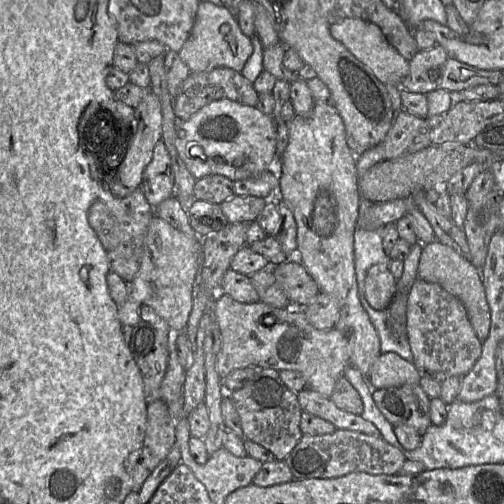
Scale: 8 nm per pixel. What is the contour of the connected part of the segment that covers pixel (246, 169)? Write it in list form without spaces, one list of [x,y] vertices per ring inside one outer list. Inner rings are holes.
[[[230,99],[213,101],[186,121],[178,119],[176,148],[196,180],[216,174],[233,182],[256,177],[275,167],[276,144],[272,117]]]

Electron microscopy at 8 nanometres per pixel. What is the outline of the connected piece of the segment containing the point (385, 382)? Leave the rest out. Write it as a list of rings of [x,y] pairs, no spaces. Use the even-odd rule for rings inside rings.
[[[382,353],[373,363],[367,381],[373,389],[419,384],[422,373],[413,362],[396,353]]]

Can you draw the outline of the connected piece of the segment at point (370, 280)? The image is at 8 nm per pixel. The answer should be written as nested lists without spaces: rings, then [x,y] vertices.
[[[373,265],[366,274],[364,296],[375,310],[386,310],[397,289],[397,280],[386,265]]]

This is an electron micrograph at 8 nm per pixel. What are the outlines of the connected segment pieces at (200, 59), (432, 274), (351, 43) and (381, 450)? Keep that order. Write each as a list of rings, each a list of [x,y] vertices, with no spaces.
[[[200,1],[193,29],[179,51],[179,56],[190,72],[205,72],[218,67],[241,72],[253,53],[251,38],[246,36],[233,12],[224,6]]]
[[[433,241],[423,246],[418,264],[418,278],[426,282],[438,284],[447,292],[457,297],[465,306],[478,339],[481,342],[487,339],[491,327],[490,308],[486,299],[480,270],[471,261],[462,257],[453,248],[439,241]]]
[[[345,18],[330,25],[330,33],[359,61],[368,66],[384,85],[400,85],[409,73],[409,62],[388,42],[381,29],[374,23],[360,18]]]
[[[337,429],[330,434],[303,435],[284,461],[293,474],[294,480],[305,480],[336,478],[353,472],[395,475],[400,472],[406,457],[382,437]]]

